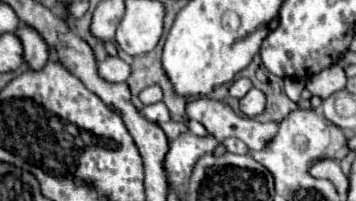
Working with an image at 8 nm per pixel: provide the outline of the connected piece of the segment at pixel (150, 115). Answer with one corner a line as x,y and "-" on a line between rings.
159,101
159,103
155,103
155,105
147,105
141,113
143,113
149,121
153,121
153,123
163,123
163,121
169,121
169,119
171,119
169,109
165,107
163,101

